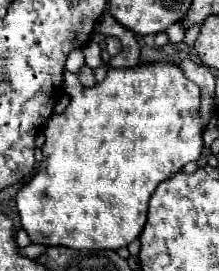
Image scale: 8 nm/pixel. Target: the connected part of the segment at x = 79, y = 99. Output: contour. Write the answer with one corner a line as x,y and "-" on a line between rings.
170,62
108,68
106,78
94,88
80,86
76,74
65,71
64,90
70,96
70,104
62,114
52,114
44,126
46,142
42,146
40,170
16,194
22,228
32,242
44,246
70,246
74,250
116,250
128,246
146,224
148,200
156,186
180,172
184,164
200,158
200,90
186,78
180,66

